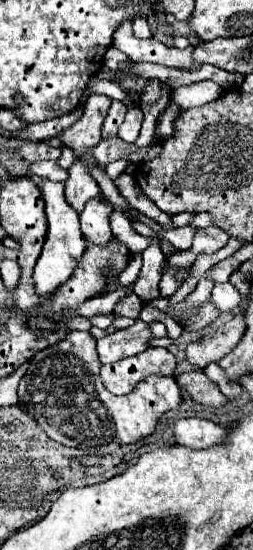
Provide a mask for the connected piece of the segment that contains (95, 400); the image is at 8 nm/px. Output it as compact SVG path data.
M135 320L133 326L99 340L89 332L71 332L65 340L39 350L29 360L29 368L17 390L21 406L55 442L63 446L75 446L89 454L111 454L115 450L115 442L137 442L155 430L157 418L161 418L163 412L179 406L181 388L177 380L173 376L151 374L129 394L117 396L103 386L99 370L101 364L117 362L151 348L153 340L155 336L143 320Z

